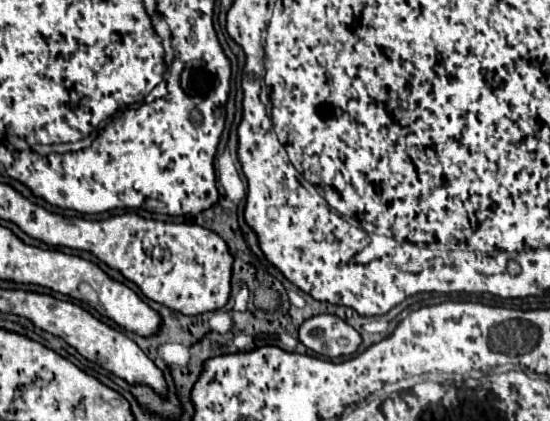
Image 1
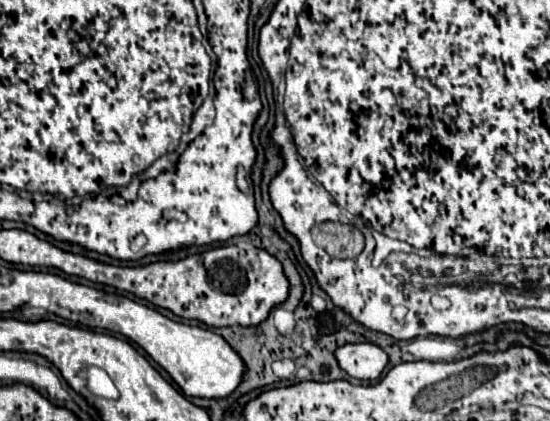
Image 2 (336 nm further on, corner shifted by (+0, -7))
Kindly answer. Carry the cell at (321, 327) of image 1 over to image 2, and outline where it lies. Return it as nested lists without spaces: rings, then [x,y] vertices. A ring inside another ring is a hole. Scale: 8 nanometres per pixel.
[[[345,344],[335,352],[341,370],[357,380],[377,380],[385,370],[389,356],[375,344]]]

